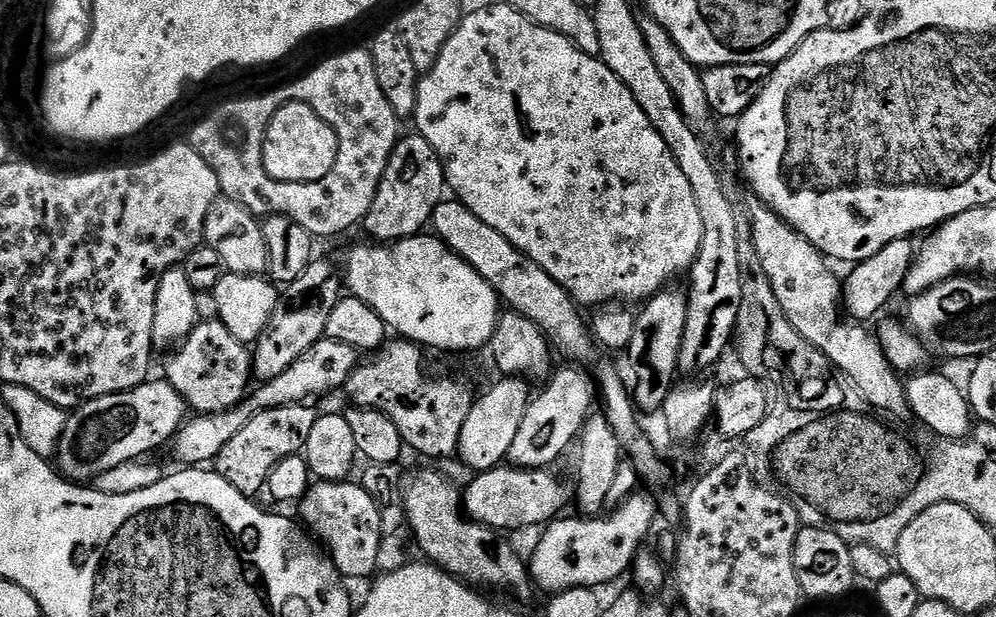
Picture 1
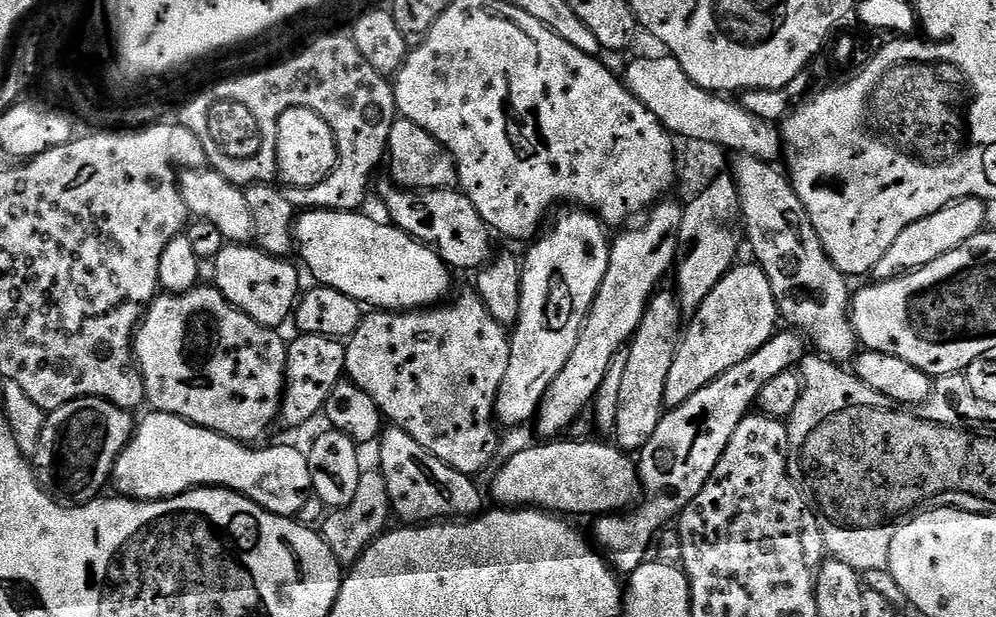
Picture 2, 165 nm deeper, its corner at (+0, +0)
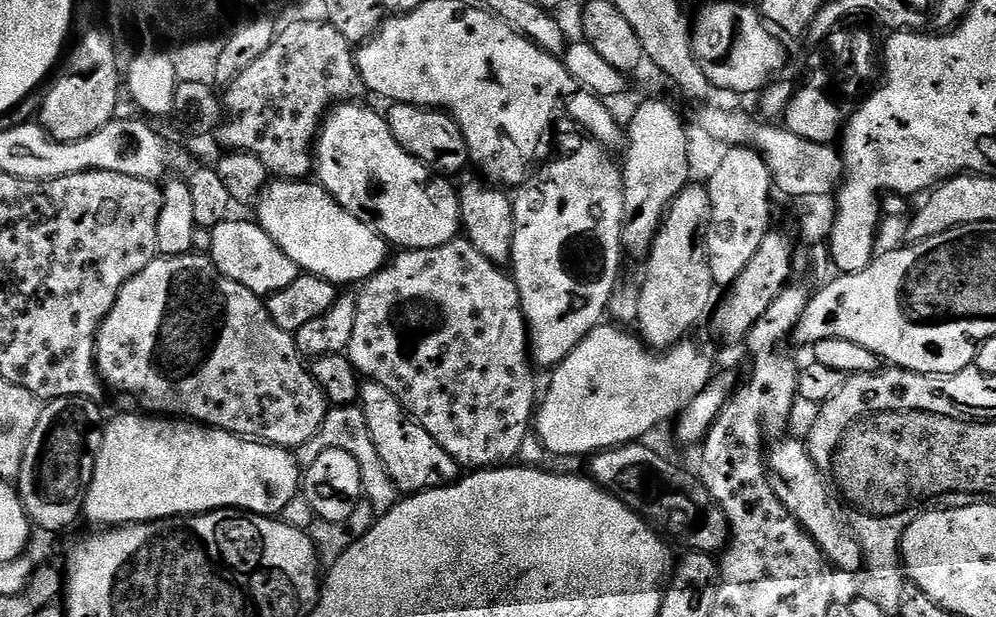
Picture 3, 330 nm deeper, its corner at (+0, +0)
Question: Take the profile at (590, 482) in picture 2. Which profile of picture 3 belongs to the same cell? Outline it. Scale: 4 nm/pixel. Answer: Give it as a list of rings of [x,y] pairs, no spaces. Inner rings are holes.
[[[637,442],[635,444],[623,444],[617,448],[607,448],[605,452],[595,453],[591,457],[592,472],[591,479],[595,480],[602,488],[608,489],[612,495],[635,512],[640,513],[653,528],[661,533],[673,536],[676,540],[681,540],[685,549],[693,552],[706,552],[709,554],[723,553],[728,547],[730,539],[728,534],[728,523],[722,514],[722,510],[710,498],[710,494],[704,488],[699,475],[683,472],[680,468],[675,468],[668,460],[663,460],[652,448],[647,448],[647,443]]]

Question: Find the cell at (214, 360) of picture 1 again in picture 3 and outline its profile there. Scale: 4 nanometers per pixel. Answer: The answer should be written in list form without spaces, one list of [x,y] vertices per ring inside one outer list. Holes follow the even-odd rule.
[[[195,251],[183,252],[181,256],[157,255],[156,259],[146,266],[134,278],[130,278],[122,286],[114,306],[104,316],[96,335],[96,371],[105,385],[117,388],[128,396],[133,396],[141,404],[143,411],[148,414],[171,414],[176,418],[184,418],[208,425],[210,428],[221,428],[224,432],[233,432],[236,436],[251,438],[266,444],[276,444],[280,448],[295,450],[302,442],[310,442],[314,434],[322,426],[329,410],[329,402],[322,394],[318,382],[314,382],[305,357],[298,350],[296,337],[293,333],[274,326],[274,318],[270,318],[267,303],[261,297],[254,295],[246,286],[226,278],[216,269],[216,263],[207,255]]]

